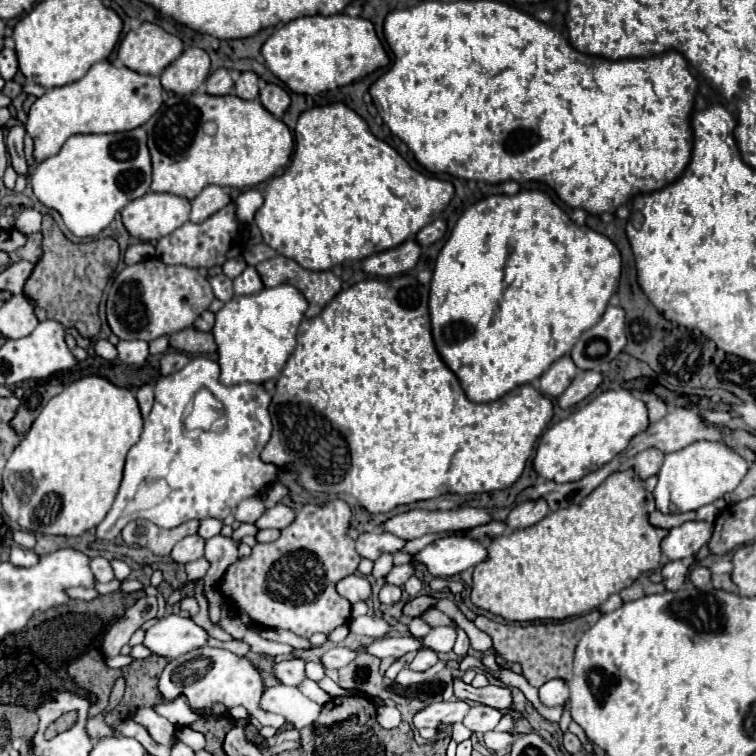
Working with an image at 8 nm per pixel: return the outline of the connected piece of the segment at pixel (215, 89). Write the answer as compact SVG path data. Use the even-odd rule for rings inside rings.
M219 68L213 74L209 74L209 78L205 80L205 90L207 90L207 94L213 94L213 96L231 94L233 92L233 80L231 80L229 72L225 68Z

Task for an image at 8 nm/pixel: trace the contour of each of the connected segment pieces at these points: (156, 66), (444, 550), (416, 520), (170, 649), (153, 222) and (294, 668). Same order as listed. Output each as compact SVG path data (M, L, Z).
M143 22L137 30L129 30L119 44L117 58L123 66L159 76L179 54L183 52L183 42L167 34L161 26Z
M447 536L447 538L439 538L435 540L433 544L425 546L421 552L417 552L413 556L413 564L425 564L427 570L433 574L433 576L441 576L441 578L449 578L453 574L459 574L475 564L479 564L481 560L487 558L487 548L477 542L477 540L471 540L469 536Z
M463 508L449 512L429 512L429 510L409 510L397 514L381 524L385 532L391 532L397 538L411 540L427 532L447 532L447 530L467 530L479 524L487 524L491 516L481 508Z
M179 614L163 616L155 626L145 632L143 646L163 658L177 658L193 648L205 646L207 632L193 624L191 618Z
M147 192L145 196L131 200L121 210L121 218L133 238L153 242L185 224L189 212L191 204L187 198L167 192Z
M299 658L283 660L283 662L277 662L273 666L273 674L281 684L297 686L297 684L301 684L305 680L305 668L303 666L305 666L305 662L299 660Z

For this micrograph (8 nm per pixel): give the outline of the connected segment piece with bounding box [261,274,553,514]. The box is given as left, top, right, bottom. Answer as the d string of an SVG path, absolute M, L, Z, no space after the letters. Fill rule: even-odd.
M393 276L387 280L363 280L347 290L341 290L319 316L303 320L297 332L297 348L289 356L277 384L275 392L269 404L269 416L273 422L271 438L267 446L261 452L261 460L267 464L275 464L277 468L287 468L291 474L297 476L297 482L317 494L351 494L355 496L361 506L365 506L369 512L389 512L395 506L411 504L417 500L427 500L441 496L445 492L453 494L475 494L475 492L493 492L509 488L517 482L521 476L525 462L529 460L535 442L539 434L545 430L553 416L553 404L549 398L539 394L531 384L517 386L513 392L501 396L499 400L475 404L467 400L457 376L447 368L447 364L441 360L441 356L435 350L433 338L431 338L431 324L429 324L429 290L419 284L413 276Z

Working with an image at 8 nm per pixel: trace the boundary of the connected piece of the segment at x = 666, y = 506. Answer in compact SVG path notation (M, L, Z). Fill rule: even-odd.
M699 440L693 442L677 452L665 454L665 462L659 470L659 482L653 490L657 510L669 514L669 512L689 512L697 510L705 504L711 504L719 498L723 498L727 492L735 490L737 484L747 474L749 464L745 458L741 458L737 452L729 450L721 442L709 442Z

